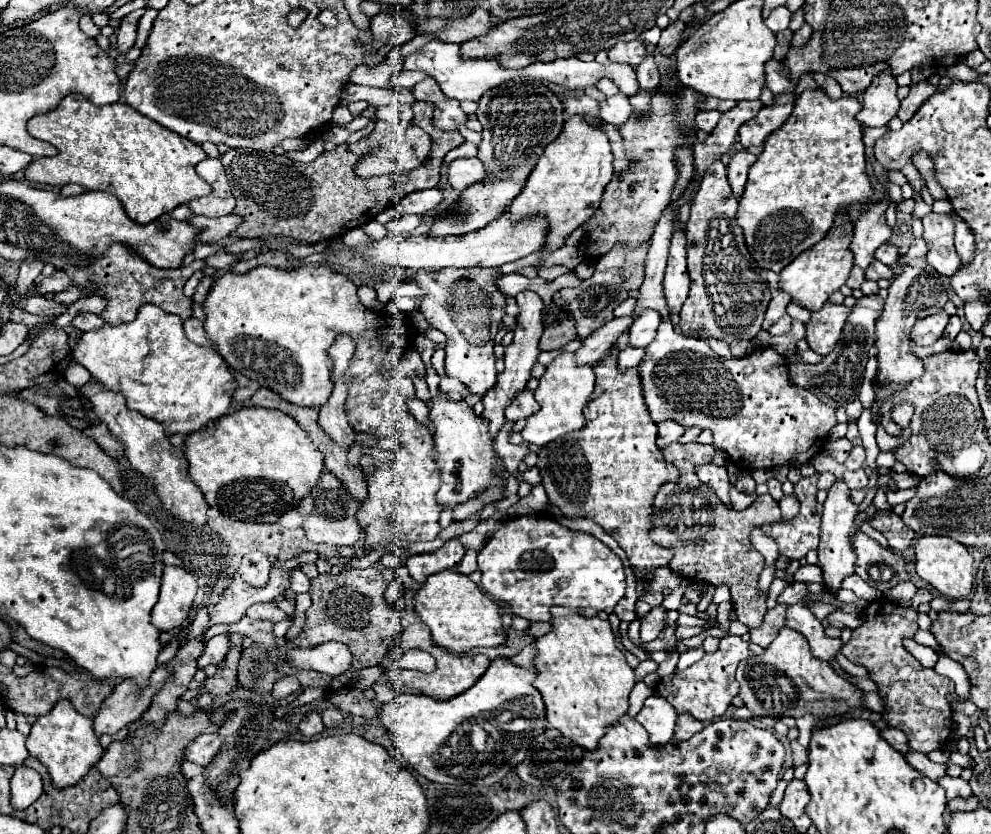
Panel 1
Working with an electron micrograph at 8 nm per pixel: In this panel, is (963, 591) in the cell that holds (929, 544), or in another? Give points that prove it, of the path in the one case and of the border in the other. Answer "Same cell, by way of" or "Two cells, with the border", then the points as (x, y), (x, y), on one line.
Same cell, by way of (945, 564)

